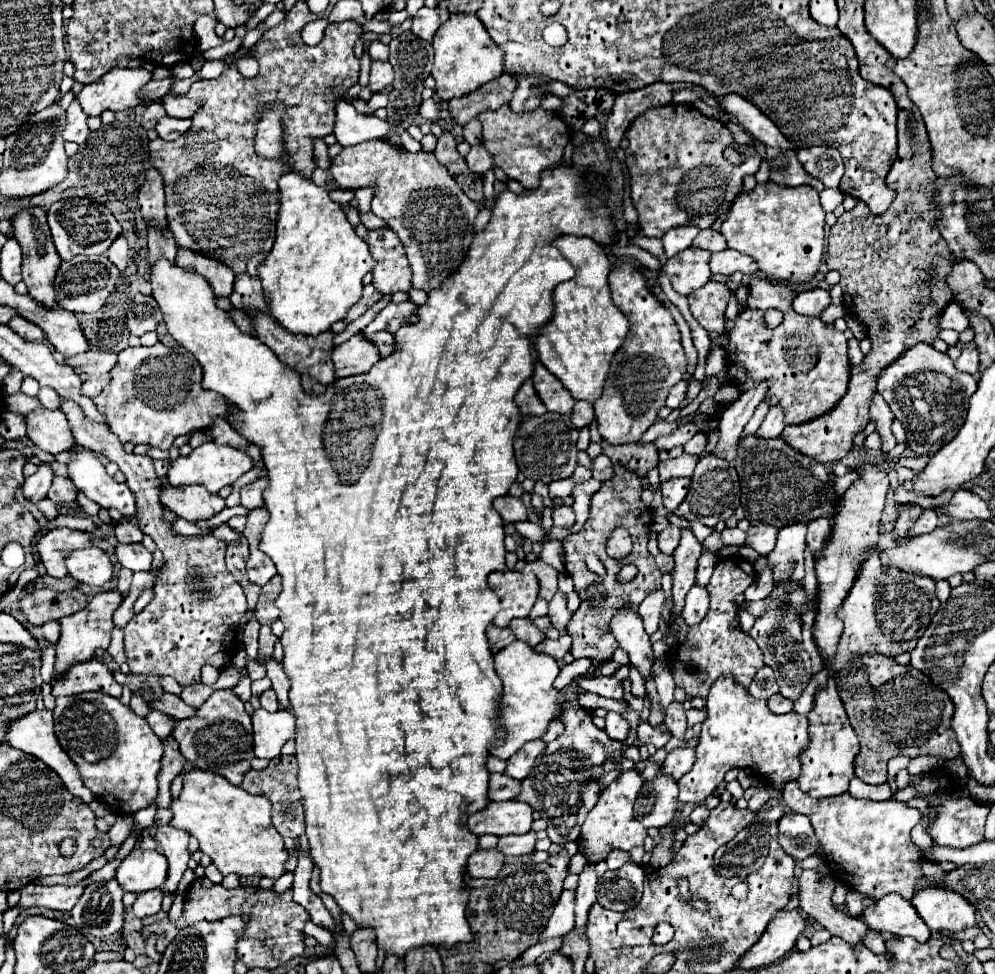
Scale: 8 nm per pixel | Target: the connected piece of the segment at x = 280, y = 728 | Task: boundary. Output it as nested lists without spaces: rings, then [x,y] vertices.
[[[258,708],[252,714],[254,726],[254,754],[258,758],[274,758],[280,754],[280,748],[294,736],[296,716],[292,710],[266,712]]]

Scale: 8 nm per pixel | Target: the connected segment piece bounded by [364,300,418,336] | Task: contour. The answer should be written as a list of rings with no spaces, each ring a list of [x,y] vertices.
[[[410,300],[400,302],[400,304],[390,302],[390,304],[388,304],[382,312],[378,312],[378,316],[364,328],[364,334],[366,334],[366,336],[372,336],[372,334],[376,334],[376,332],[380,332],[380,330],[386,330],[386,332],[392,332],[392,334],[394,334],[402,324],[406,324],[406,322],[414,324],[414,322],[418,320],[416,310],[418,310],[418,304],[414,304],[414,302],[410,302]]]

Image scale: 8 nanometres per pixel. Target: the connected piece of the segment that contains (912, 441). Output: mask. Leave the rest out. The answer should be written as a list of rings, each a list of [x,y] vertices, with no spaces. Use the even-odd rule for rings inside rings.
[[[916,344],[910,350],[906,350],[890,368],[886,368],[878,378],[878,392],[884,396],[886,404],[890,406],[894,418],[898,418],[906,430],[908,436],[908,448],[918,456],[932,456],[942,446],[946,446],[962,428],[962,422],[966,418],[966,406],[968,406],[968,380],[976,380],[970,374],[958,372],[954,362],[948,358],[948,354],[942,354],[934,350],[930,344]]]

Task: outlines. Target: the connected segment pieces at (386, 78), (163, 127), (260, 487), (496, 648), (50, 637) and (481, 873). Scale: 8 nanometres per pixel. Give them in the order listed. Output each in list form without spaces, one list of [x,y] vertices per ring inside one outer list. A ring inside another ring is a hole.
[[[372,60],[372,68],[370,68],[370,88],[372,88],[372,92],[382,90],[384,86],[390,86],[392,80],[394,80],[392,64],[388,60]]]
[[[164,116],[158,124],[156,124],[156,132],[160,134],[162,140],[176,140],[178,136],[182,136],[188,128],[190,128],[190,120],[188,118],[172,118],[172,116]]]
[[[262,476],[258,480],[254,480],[252,484],[246,484],[240,494],[242,494],[242,506],[248,508],[248,510],[254,510],[254,508],[260,508],[264,506],[264,500],[262,500],[262,494],[268,486],[268,476]]]
[[[490,624],[490,626],[486,628],[486,636],[488,636],[488,642],[490,642],[492,654],[500,652],[504,646],[508,646],[512,640],[516,640],[510,628],[498,628],[498,626],[494,626],[494,624]]]
[[[58,620],[46,622],[46,626],[42,626],[42,632],[44,632],[44,638],[50,644],[56,644],[58,642],[58,636],[60,636],[60,624],[58,624]]]
[[[496,848],[476,850],[468,860],[468,874],[472,878],[494,878],[498,876],[504,864],[506,864],[506,856],[500,850]]]

